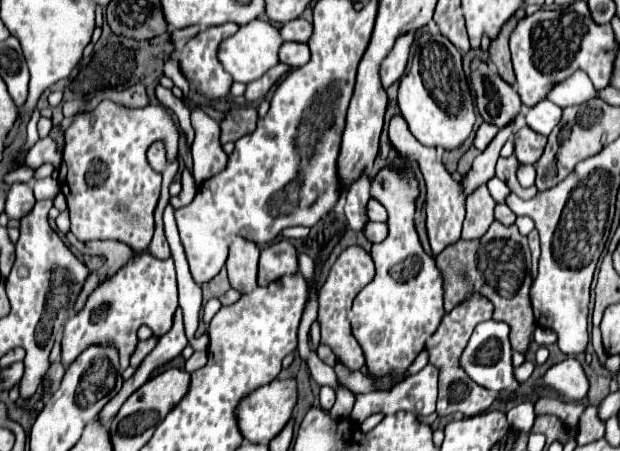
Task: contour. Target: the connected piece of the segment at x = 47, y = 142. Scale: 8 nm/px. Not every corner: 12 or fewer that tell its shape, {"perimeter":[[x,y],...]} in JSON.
{"perimeter":[[39,139],[27,153],[25,163],[33,169],[51,161],[59,167],[57,143]]}

